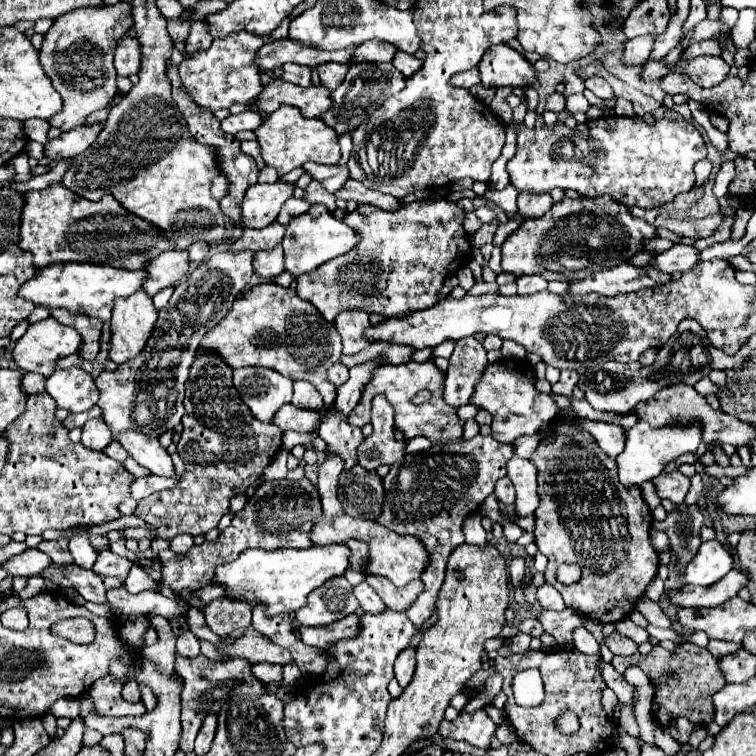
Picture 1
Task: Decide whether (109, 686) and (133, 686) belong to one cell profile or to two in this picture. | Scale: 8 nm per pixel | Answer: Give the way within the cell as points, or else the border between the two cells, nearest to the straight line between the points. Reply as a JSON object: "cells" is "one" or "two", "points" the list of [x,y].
{"cells":"two","points":[[123,684],[121,696],[126,701],[132,703],[137,703],[138,701],[141,701]]}

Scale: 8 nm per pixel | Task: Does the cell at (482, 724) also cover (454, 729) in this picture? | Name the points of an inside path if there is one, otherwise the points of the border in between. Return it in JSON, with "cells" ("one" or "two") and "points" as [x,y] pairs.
{"cells":"one","points":[[468,732]]}

